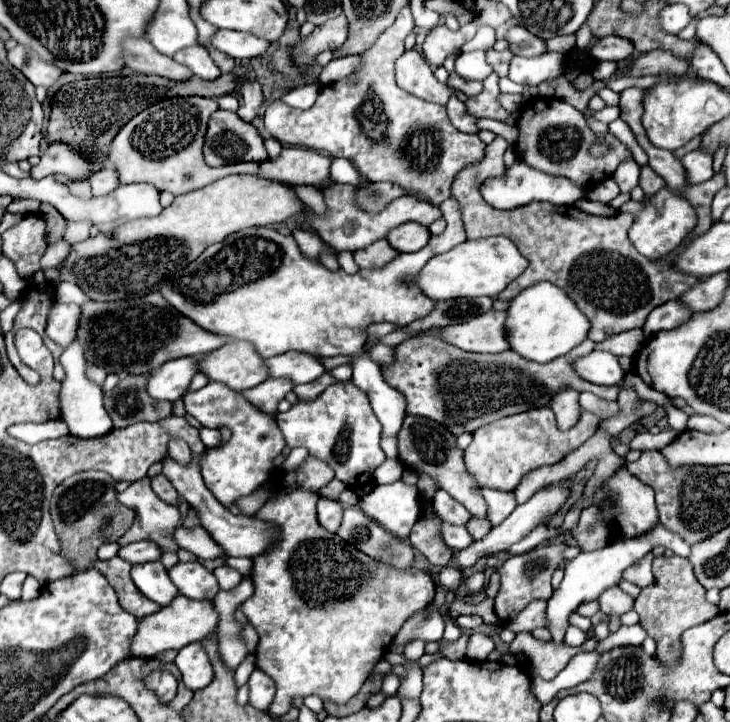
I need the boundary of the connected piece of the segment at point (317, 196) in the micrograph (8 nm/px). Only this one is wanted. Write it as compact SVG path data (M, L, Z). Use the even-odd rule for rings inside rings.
M296 186L296 192L298 192L298 198L300 198L308 208L312 208L314 214L323 215L325 213L326 204L323 195L320 194L320 192L316 192L314 186Z

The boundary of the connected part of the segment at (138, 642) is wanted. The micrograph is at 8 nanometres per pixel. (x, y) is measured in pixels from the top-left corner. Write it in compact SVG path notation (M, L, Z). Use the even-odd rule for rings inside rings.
M178 596L170 606L162 608L156 614L150 614L146 618L140 620L136 638L132 640L132 656L144 656L144 658L152 658L158 652L170 650L170 648L184 648L190 642L198 642L204 640L206 636L216 632L220 614L214 608L212 600L192 600L186 596Z

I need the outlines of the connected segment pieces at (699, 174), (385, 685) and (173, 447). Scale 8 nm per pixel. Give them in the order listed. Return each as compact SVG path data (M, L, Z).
M696 148L692 152L688 152L684 158L682 158L682 164L688 172L688 180L692 184L700 184L704 180L710 180L714 176L714 170L712 170L712 156L706 154L702 148Z
M389 672L384 675L381 690L386 695L386 697L394 696L399 686L400 679L393 672Z
M172 438L168 442L168 454L174 456L174 460L178 460L182 464L186 464L186 462L192 460L192 452L190 452L188 444L182 438Z

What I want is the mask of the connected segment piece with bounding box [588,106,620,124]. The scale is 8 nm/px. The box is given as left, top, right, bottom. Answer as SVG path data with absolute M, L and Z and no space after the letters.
M614 106L614 108L604 108L604 110L600 110L600 112L592 112L592 110L588 110L588 114L590 116L594 116L596 120L600 120L600 122L604 122L604 124L610 124L612 120L616 120L618 116L620 116L620 108L618 106Z

